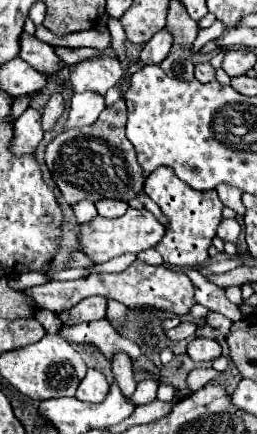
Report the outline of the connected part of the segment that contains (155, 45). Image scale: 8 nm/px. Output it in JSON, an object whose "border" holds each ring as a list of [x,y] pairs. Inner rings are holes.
{"border":[[[161,29],[151,37],[151,41],[145,43],[141,51],[141,61],[145,65],[159,65],[169,51],[171,51],[171,33],[167,33],[167,29]]]}

